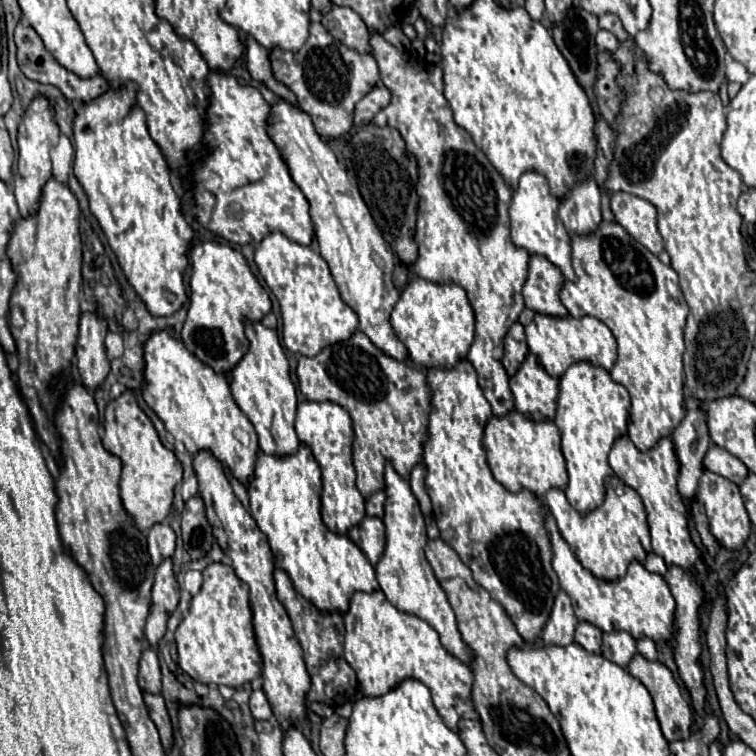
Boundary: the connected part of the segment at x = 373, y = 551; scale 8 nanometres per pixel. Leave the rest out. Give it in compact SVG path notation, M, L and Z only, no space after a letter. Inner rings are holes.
M365 517L349 531L349 539L367 555L371 565L377 565L385 549L385 525L379 517Z

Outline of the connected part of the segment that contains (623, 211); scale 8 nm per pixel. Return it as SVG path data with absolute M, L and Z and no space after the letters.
M613 193L611 195L611 209L617 223L643 247L651 253L659 255L663 251L663 239L657 229L657 209L631 193Z

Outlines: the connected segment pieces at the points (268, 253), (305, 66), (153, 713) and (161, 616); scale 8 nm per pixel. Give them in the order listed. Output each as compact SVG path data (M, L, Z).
M269 233L255 251L255 265L281 305L283 345L291 353L315 357L323 347L349 339L357 327L357 313L343 303L325 259L313 249L289 241L283 233Z
M311 23L311 35L299 53L281 49L271 51L273 75L287 85L299 101L299 109L307 113L321 137L343 137L353 127L355 103L379 83L379 69L373 55L361 55L331 37L321 23Z
M143 693L143 699L147 703L147 709L149 709L149 717L151 721L155 723L159 735L161 735L161 743L165 749L171 747L173 743L173 729L171 729L171 721L169 721L169 713L167 713L167 707L165 707L165 701L161 695L153 695L153 693Z
M171 557L163 559L163 563L157 567L155 583L153 583L153 597L151 597L151 613L147 617L145 635L153 649L157 649L159 639L165 635L165 623L169 615L175 611L179 603L179 585L173 573Z

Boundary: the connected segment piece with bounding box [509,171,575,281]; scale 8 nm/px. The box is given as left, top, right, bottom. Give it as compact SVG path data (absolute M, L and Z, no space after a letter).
M527 171L519 179L519 187L513 191L513 201L509 207L511 215L511 241L515 247L529 251L529 255L541 255L561 269L567 281L575 281L575 273L571 267L571 237L565 233L565 227L557 219L559 201L551 197L549 185L543 175L535 171Z

